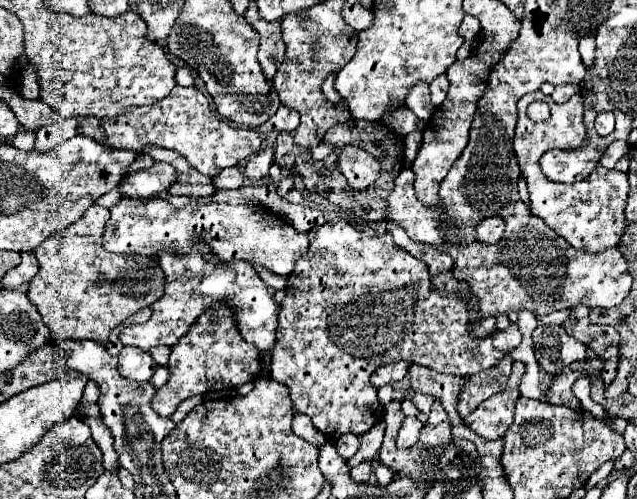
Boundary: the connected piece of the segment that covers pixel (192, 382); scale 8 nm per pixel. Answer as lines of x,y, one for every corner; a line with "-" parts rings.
211,306
197,318
189,334
185,334
185,338
181,338
177,346
171,348
171,358
167,366
171,370
171,378
155,392
153,410
157,410
157,414
161,414
163,418
169,418
179,402
189,396
219,390
237,390
241,384
253,382
255,374
259,374
261,370
259,356
259,350
241,338
229,306

